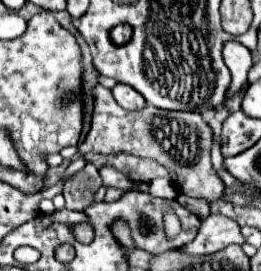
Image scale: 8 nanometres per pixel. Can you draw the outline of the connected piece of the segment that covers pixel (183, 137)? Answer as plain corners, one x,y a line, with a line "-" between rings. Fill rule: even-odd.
96,85
92,89
94,109
92,109
92,127
84,141
80,141
78,153
102,153
102,155
116,155
116,153
130,153
138,157
150,157
160,161
170,175
176,175
176,151
180,151
180,179
172,179
172,185
178,193
196,199
208,199
210,203
220,199
224,193
224,183
214,173
210,163
212,151
212,127
204,121
200,113
184,113
184,111
164,111
152,107
150,103
136,111
122,109
110,89

